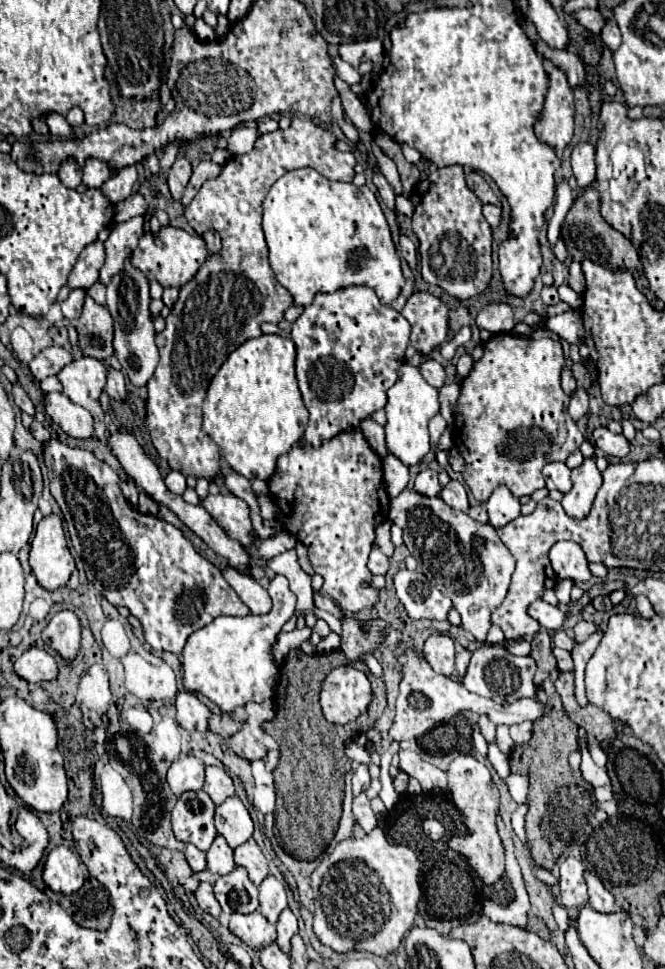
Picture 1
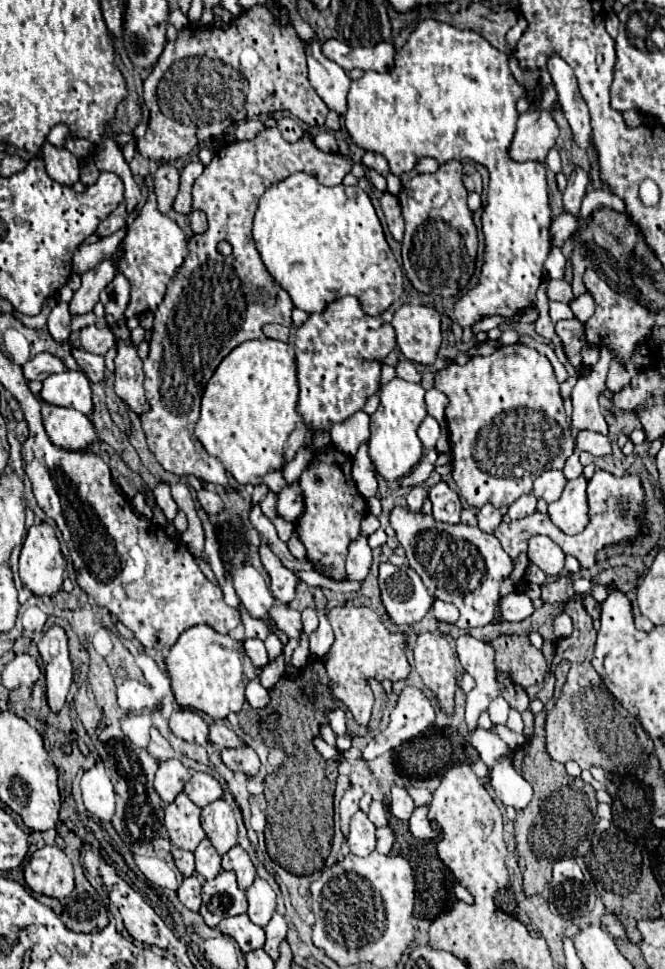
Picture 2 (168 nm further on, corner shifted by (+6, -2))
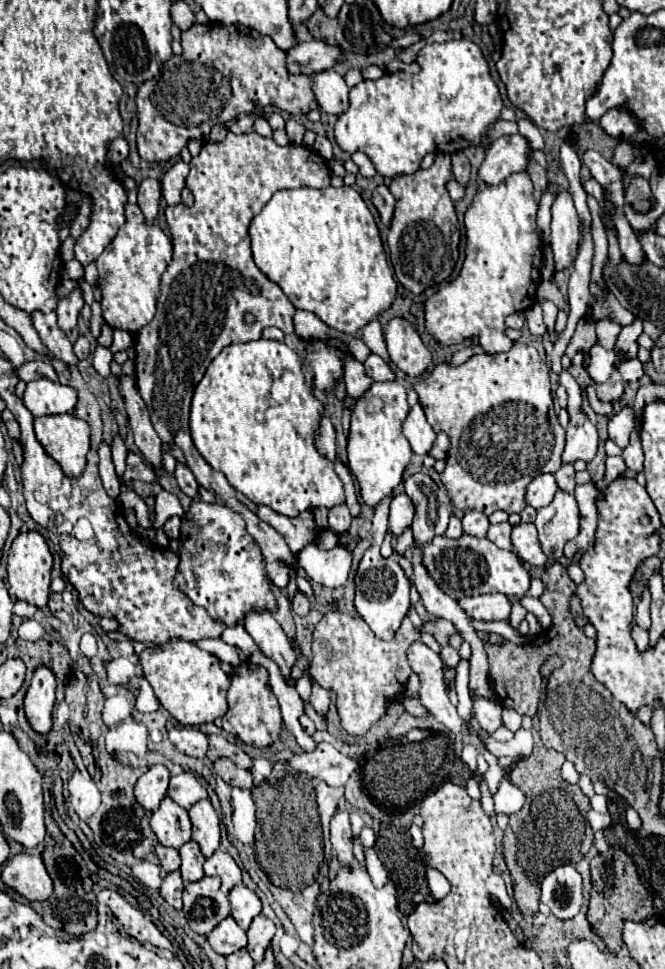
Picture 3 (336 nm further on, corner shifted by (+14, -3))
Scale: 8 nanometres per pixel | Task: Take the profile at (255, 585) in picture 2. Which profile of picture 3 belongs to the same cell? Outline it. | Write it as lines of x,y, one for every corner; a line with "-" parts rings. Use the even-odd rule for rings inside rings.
247,612
243,626
253,636
261,652
279,666
283,678
287,680
291,666
295,664
295,652
287,640
287,634
275,622
271,612

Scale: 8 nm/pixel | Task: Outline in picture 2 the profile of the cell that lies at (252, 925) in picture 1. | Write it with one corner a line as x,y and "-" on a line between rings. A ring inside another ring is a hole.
245,913
237,915
237,917
225,917
217,925
217,929
223,935
233,937
243,953
249,953
253,949
261,949
265,943
265,931
261,927
253,925

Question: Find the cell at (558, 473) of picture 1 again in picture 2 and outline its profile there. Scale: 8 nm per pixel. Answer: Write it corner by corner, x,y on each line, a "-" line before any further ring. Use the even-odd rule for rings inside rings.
545,471
543,475
539,475
537,479
535,479
535,483
533,483
533,495
537,497
537,499
543,499
543,501
547,501
547,503
553,503
553,501
557,501
559,497
561,497
561,491
565,489
565,477
563,477
563,473
561,471

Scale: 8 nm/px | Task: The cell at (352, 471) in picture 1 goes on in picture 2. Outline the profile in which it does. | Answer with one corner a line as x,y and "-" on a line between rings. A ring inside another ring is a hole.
335,447
321,451
303,471
299,483
305,497
305,515
297,521
297,525
307,557
325,565
325,577
341,581
345,577
347,547
351,539
361,533
361,519
367,515
367,503
357,493
351,479
351,459

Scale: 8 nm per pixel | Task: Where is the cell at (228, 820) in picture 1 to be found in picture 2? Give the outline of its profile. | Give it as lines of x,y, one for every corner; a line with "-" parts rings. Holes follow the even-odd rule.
217,799
201,809
201,825
219,855
225,855
237,845
235,815
223,799

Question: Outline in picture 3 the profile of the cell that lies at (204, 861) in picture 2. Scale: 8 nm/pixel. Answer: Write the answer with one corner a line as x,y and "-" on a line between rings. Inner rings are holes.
189,840
187,844
181,846
179,850
181,854
181,876
185,882
197,882
201,880
205,874
203,874
203,862
205,862
205,856
201,854
199,850
199,844
195,840

